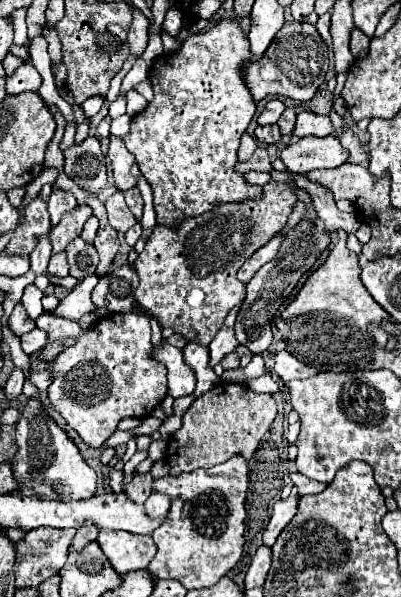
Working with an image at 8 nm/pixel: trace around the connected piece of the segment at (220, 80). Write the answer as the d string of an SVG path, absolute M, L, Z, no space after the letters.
M222 18L210 30L200 30L182 42L180 50L174 54L162 54L154 60L150 68L150 82L154 88L154 98L148 108L132 116L130 132L124 136L126 148L136 156L138 168L154 194L156 222L164 226L174 226L176 220L188 216L200 216L222 202L240 202L260 196L260 186L250 186L234 170L236 152L240 146L240 136L246 132L254 118L256 102L244 82L244 66L252 62L250 40L236 20Z

